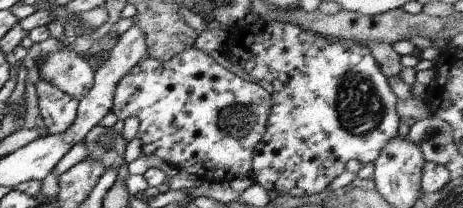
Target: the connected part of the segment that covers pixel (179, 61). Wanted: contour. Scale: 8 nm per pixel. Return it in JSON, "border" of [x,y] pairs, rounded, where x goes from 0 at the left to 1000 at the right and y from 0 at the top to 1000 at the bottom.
{"border":[[[417,226],[400,236],[387,260],[371,269],[365,288],[341,293],[326,274],[311,269],[296,293],[296,308],[253,399],[246,433],[240,529],[248,548],[253,577],[268,577],[279,558],[292,558],[298,577],[298,620],[292,659],[302,683],[302,731],[309,745],[330,745],[354,769],[367,803],[382,813],[384,822],[397,817],[404,837],[421,837],[425,856],[436,870],[449,875],[495,875],[503,865],[512,837],[525,837],[527,827],[540,827],[544,731],[551,697],[562,678],[562,663],[572,635],[572,601],[581,534],[585,519],[583,452],[559,413],[553,389],[533,389],[521,380],[516,365],[503,356],[490,337],[490,327],[477,322],[467,293],[460,293],[447,255],[434,250]]]}

